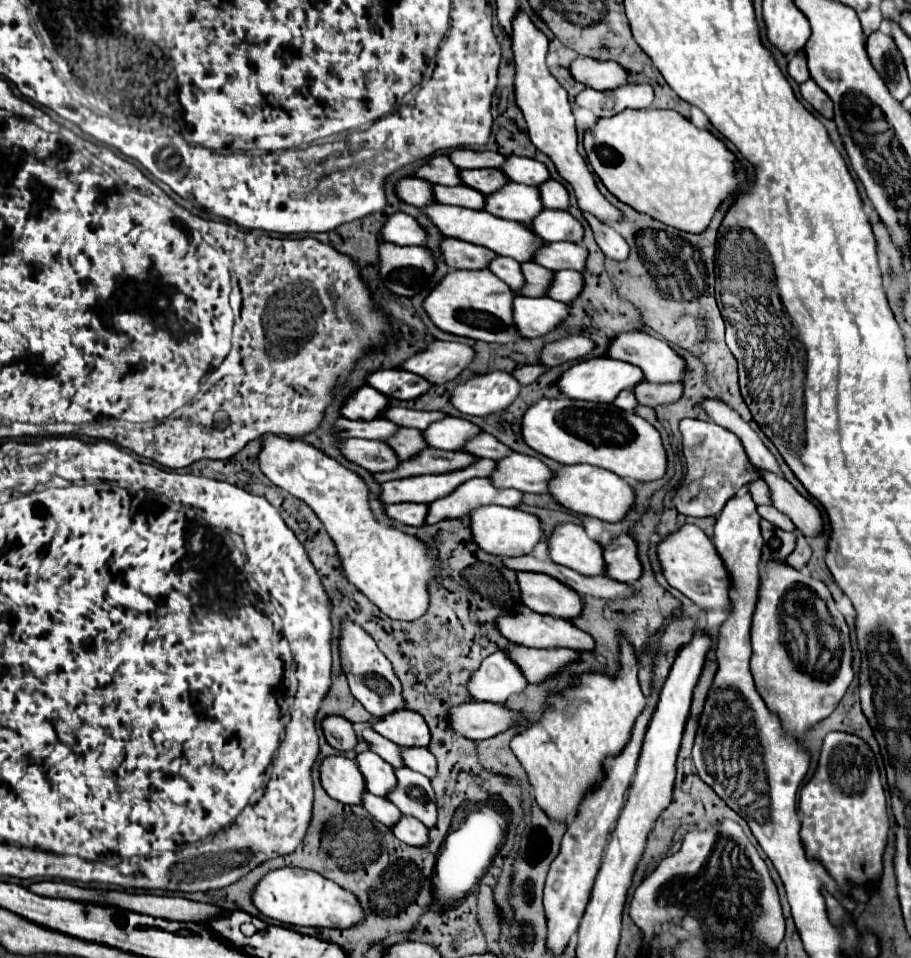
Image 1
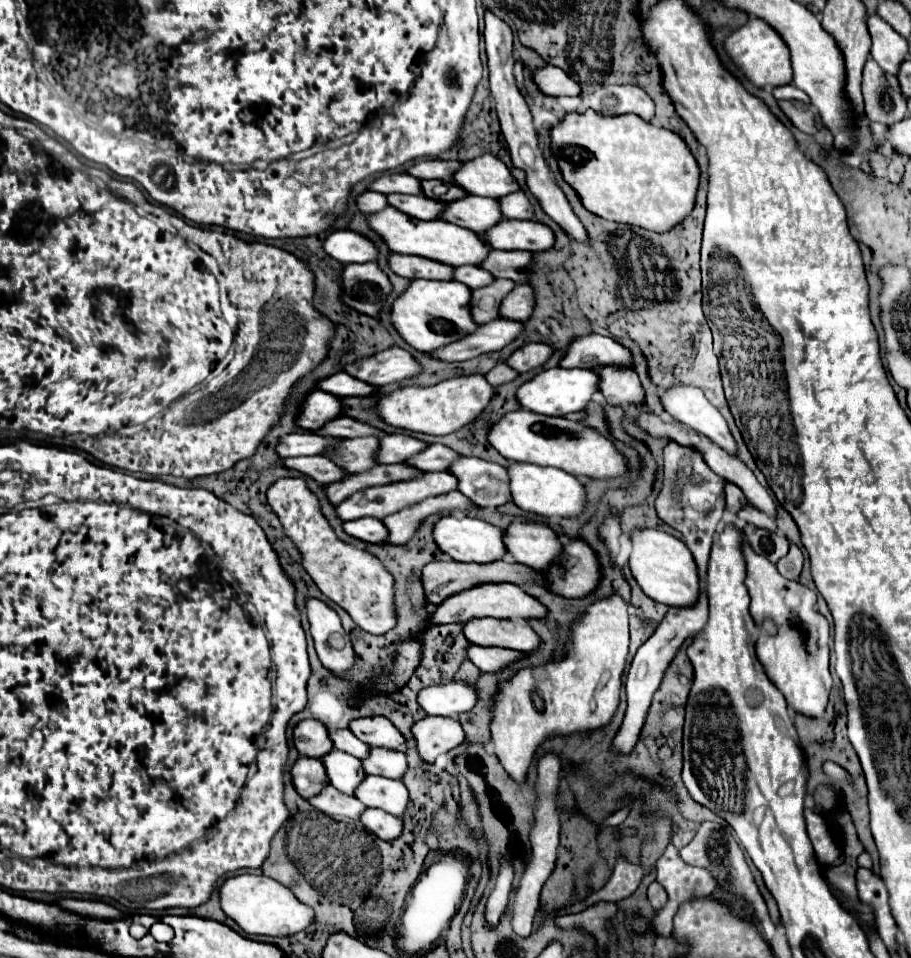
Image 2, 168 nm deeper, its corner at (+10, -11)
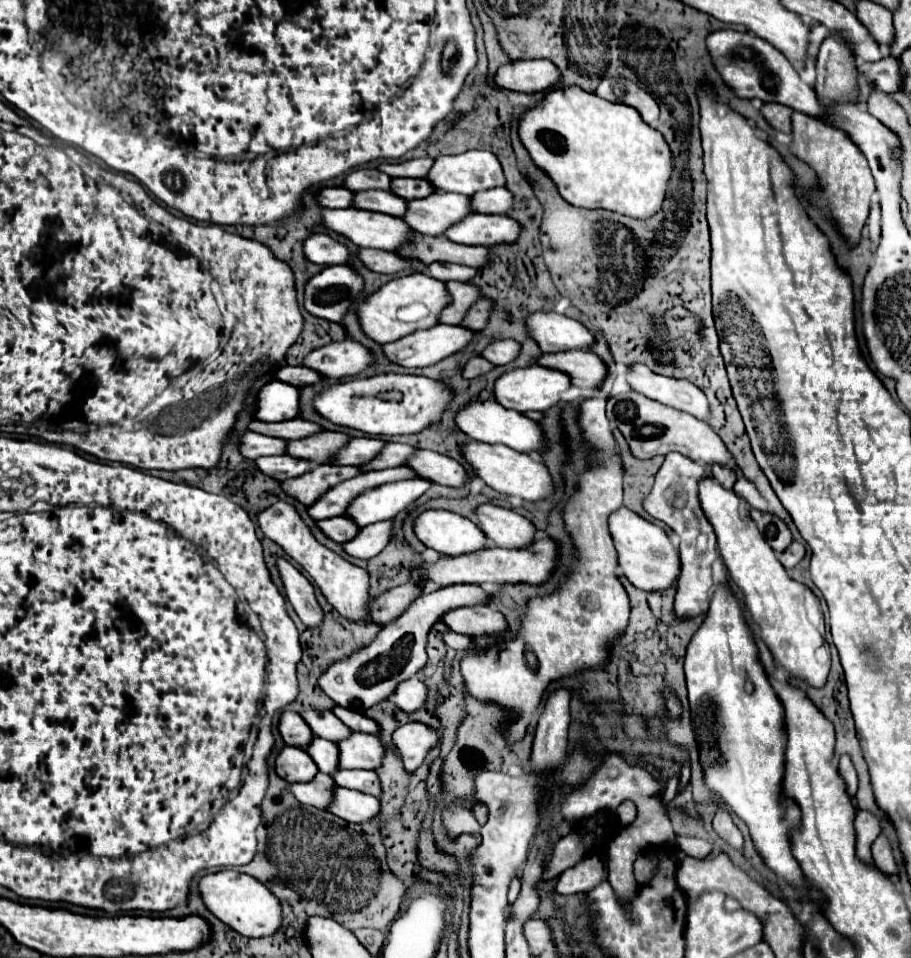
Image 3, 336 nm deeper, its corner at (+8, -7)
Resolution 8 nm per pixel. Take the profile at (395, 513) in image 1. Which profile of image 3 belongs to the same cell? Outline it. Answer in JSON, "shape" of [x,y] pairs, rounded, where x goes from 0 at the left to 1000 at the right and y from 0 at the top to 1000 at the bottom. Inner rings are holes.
{"shape":[[[379,539],[350,543],[348,549],[359,562],[363,562],[363,564],[368,564],[372,568],[377,568],[383,562],[387,562],[394,555],[394,551],[387,551],[387,547],[383,547],[383,543],[379,543]]]}

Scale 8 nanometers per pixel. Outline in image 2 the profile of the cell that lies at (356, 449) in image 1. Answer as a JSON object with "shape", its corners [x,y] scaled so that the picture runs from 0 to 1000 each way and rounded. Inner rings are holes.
{"shape":[[[355,474],[333,476],[333,478],[311,478],[308,484],[313,484],[315,489],[322,489],[322,491],[328,491],[330,495],[341,497],[344,501],[348,501],[352,505],[366,505],[366,503],[383,497],[383,493],[372,489],[361,476],[355,476]]]}

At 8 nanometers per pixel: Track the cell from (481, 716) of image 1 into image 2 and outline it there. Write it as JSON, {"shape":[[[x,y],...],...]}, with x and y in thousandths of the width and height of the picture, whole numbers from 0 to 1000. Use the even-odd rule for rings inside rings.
{"shape":[[[469,747],[453,756],[460,787],[475,795],[482,787],[488,787],[510,775],[510,762],[504,752],[486,747]]]}

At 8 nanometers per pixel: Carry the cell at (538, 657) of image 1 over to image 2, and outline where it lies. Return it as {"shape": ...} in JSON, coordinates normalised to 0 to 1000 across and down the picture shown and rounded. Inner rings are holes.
{"shape":[[[517,674],[513,681],[515,689],[528,699],[528,701],[550,701],[559,693],[578,687],[578,683],[570,678],[557,678],[557,676],[532,676],[532,674]]]}

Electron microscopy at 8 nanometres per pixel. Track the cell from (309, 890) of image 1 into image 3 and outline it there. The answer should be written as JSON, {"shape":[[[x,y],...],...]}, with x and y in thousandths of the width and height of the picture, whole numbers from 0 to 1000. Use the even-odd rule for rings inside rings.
{"shape":[[[243,908],[236,912],[225,912],[218,919],[218,935],[225,948],[236,958],[240,958],[245,965],[249,965],[254,971],[258,971],[265,977],[289,979],[289,977],[300,975],[308,967],[306,939],[284,919],[278,919],[276,914],[262,912],[258,908]]]}

